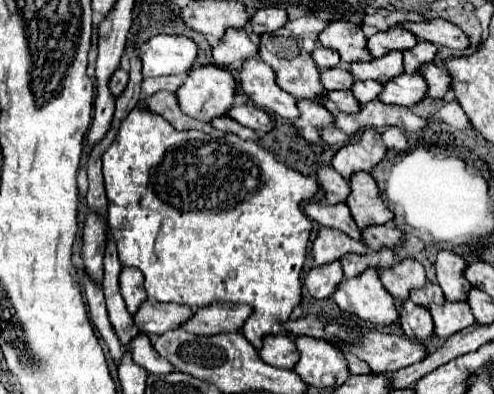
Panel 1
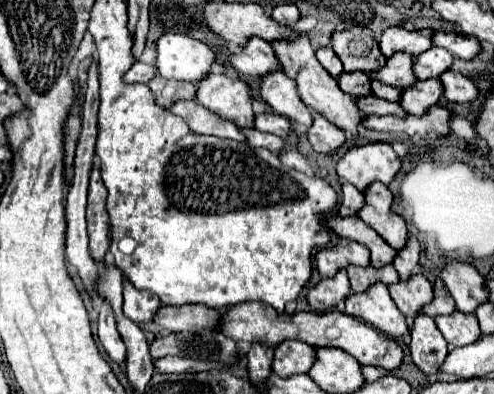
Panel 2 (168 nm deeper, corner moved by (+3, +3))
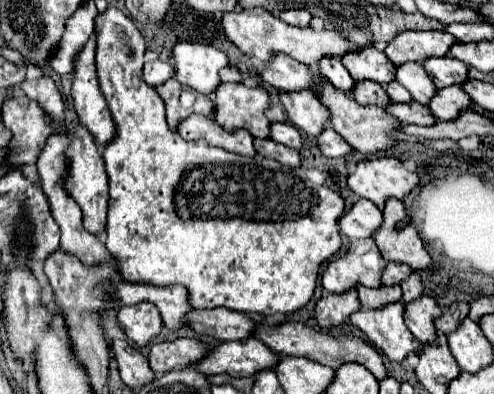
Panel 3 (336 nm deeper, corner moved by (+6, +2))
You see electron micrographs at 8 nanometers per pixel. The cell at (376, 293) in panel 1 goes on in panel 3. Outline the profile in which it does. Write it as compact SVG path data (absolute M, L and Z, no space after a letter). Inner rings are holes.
M402 302L388 304L376 312L362 308L350 316L350 322L392 362L402 362L408 354L420 354L420 344L404 322Z

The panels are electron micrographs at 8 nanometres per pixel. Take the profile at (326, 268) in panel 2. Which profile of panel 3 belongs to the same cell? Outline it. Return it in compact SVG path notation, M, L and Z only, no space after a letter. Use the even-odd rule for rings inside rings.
M372 238L352 242L348 252L330 262L322 274L322 286L332 294L344 294L358 284L368 288L382 286L382 272L386 260L380 256L380 250Z

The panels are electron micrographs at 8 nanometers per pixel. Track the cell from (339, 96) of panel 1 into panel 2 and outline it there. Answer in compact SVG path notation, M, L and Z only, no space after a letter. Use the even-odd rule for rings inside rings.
M373 95L357 97L357 107L361 113L367 113L367 115L399 115L399 117L405 115L405 111L399 107L399 103L375 99Z

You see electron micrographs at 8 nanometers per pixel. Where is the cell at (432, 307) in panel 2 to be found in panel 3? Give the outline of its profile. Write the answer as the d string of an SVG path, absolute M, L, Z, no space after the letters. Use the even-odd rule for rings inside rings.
M454 302L450 308L444 310L440 320L436 320L436 328L444 334L450 334L460 326L460 322L468 316L468 312L470 312L468 302Z

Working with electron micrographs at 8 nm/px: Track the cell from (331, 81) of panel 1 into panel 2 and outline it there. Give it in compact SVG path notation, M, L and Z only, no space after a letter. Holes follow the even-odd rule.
M343 71L343 75L337 77L337 85L347 93L347 95L367 95L371 93L371 87L369 87L369 75L367 73L347 73Z

